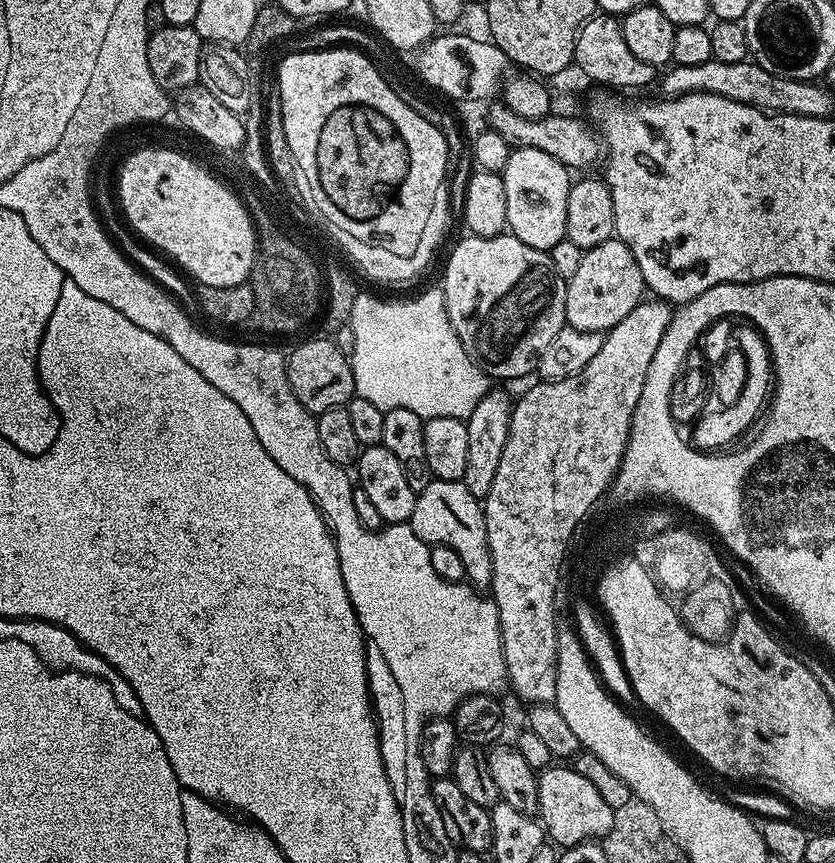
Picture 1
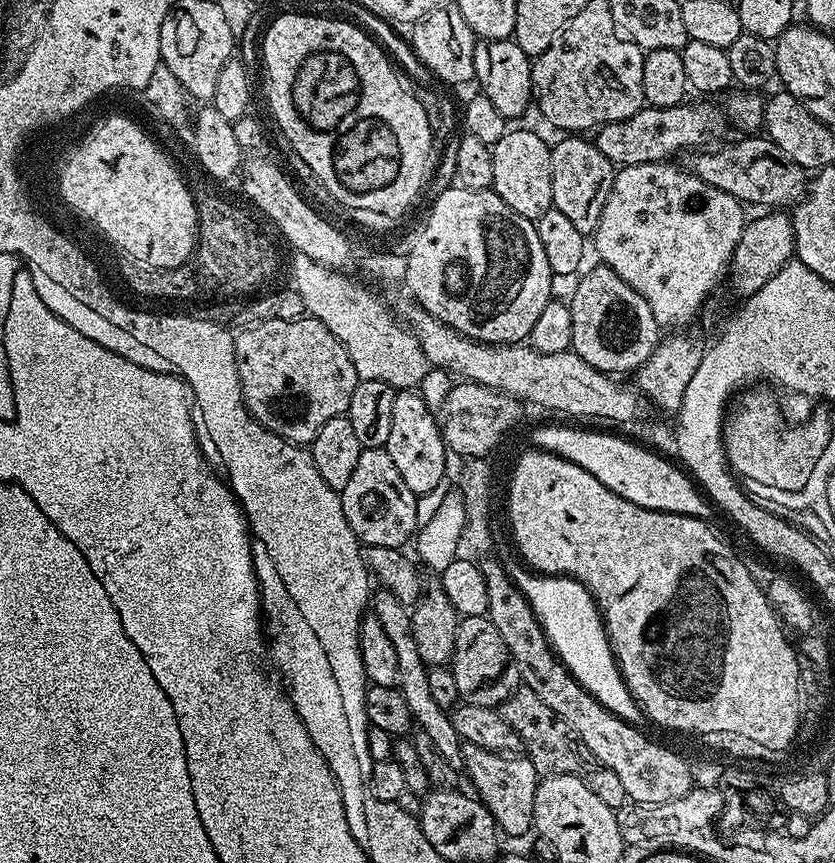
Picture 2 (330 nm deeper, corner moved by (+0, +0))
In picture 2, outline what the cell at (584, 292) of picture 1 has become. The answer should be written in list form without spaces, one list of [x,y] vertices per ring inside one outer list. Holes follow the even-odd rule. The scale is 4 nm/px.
[[[597,263],[595,267],[596,268],[590,269],[588,273],[585,271],[583,275],[575,281],[575,283],[577,282],[576,289],[573,290],[572,300],[570,299],[570,303],[568,304],[570,318],[574,322],[571,351],[577,352],[582,358],[582,362],[590,362],[590,366],[594,366],[599,372],[607,372],[609,374],[620,374],[616,372],[628,372],[628,374],[635,373],[636,369],[641,368],[644,363],[651,358],[653,350],[655,350],[657,344],[660,343],[662,339],[662,325],[654,318],[654,310],[650,310],[646,298],[642,298],[642,294],[638,294],[638,290],[634,290],[634,286],[622,282],[622,278],[618,278],[618,274],[614,274],[614,270],[610,270],[602,263]]]

